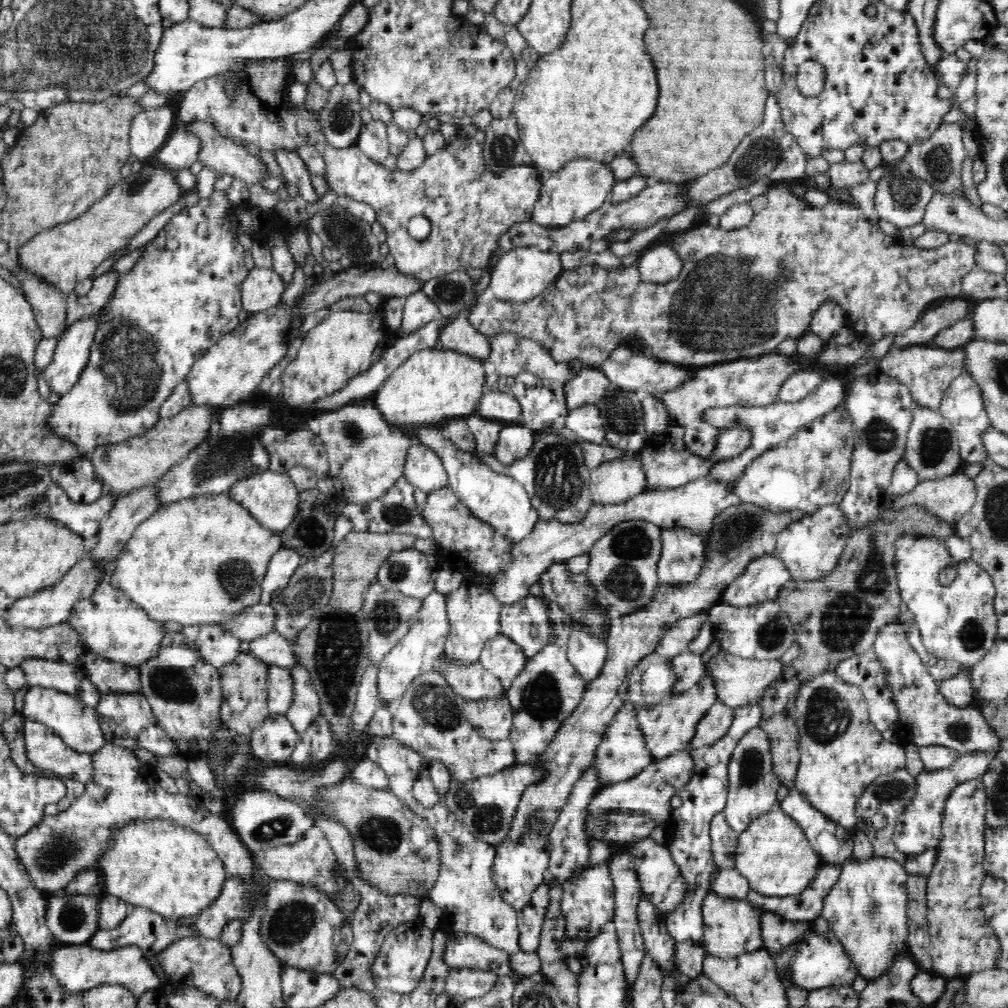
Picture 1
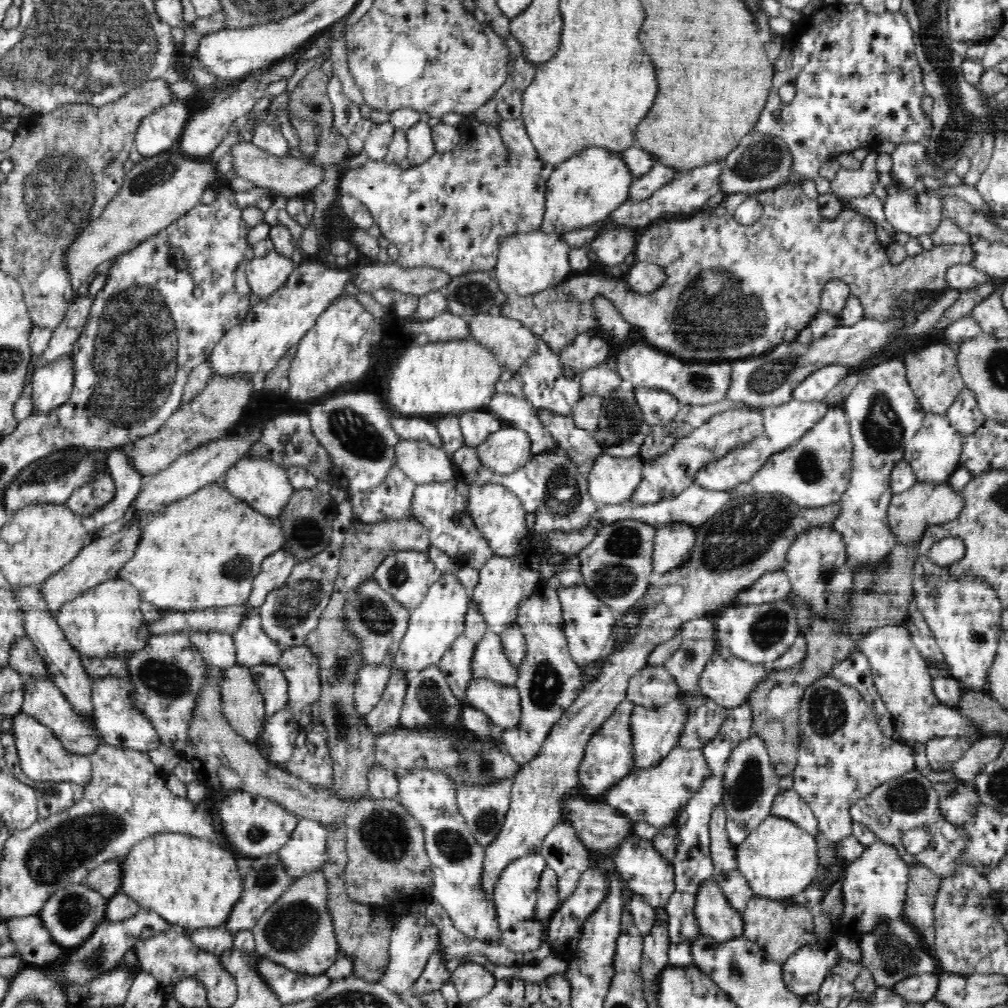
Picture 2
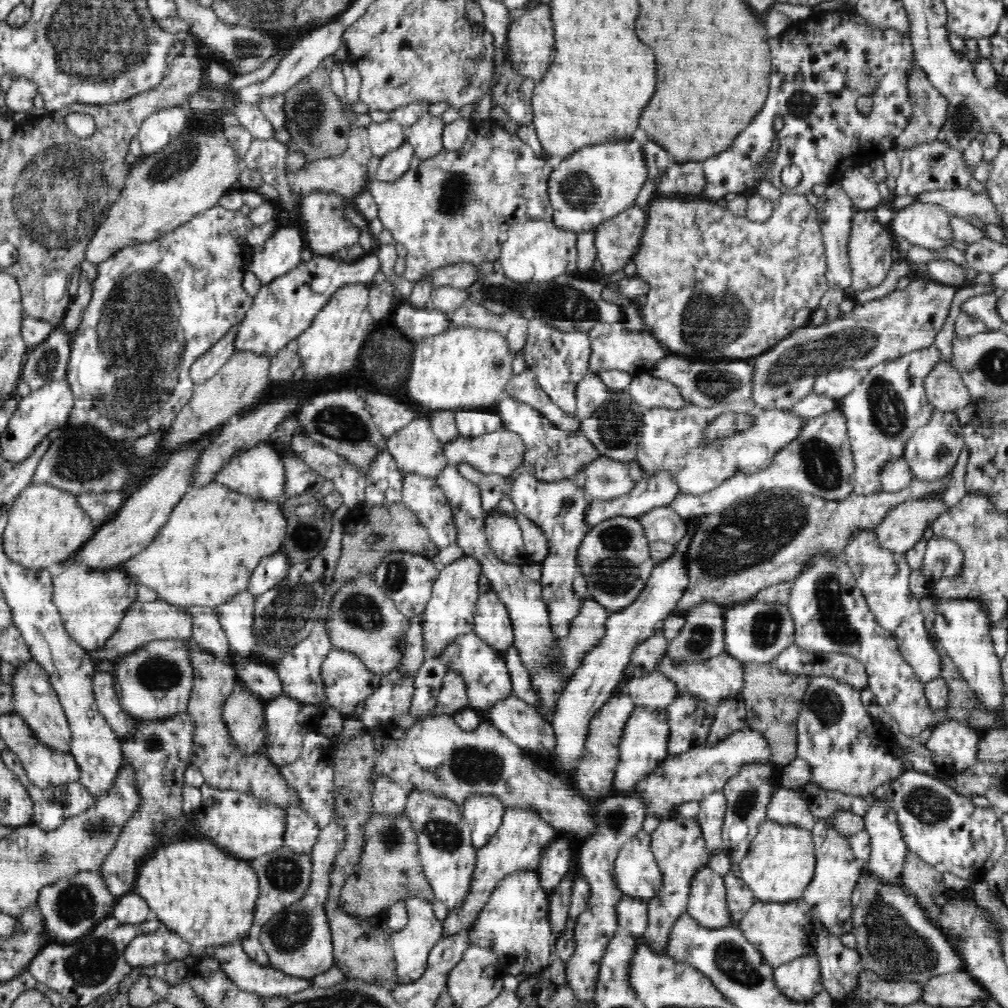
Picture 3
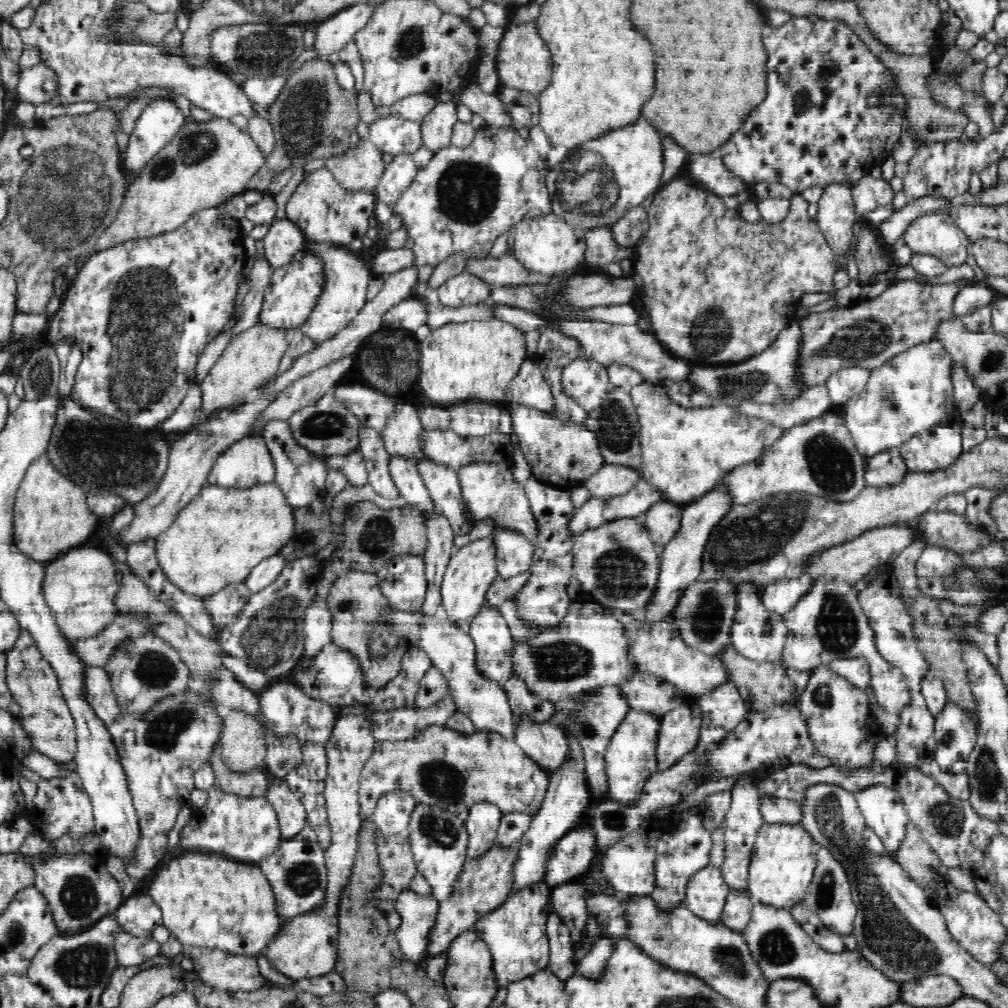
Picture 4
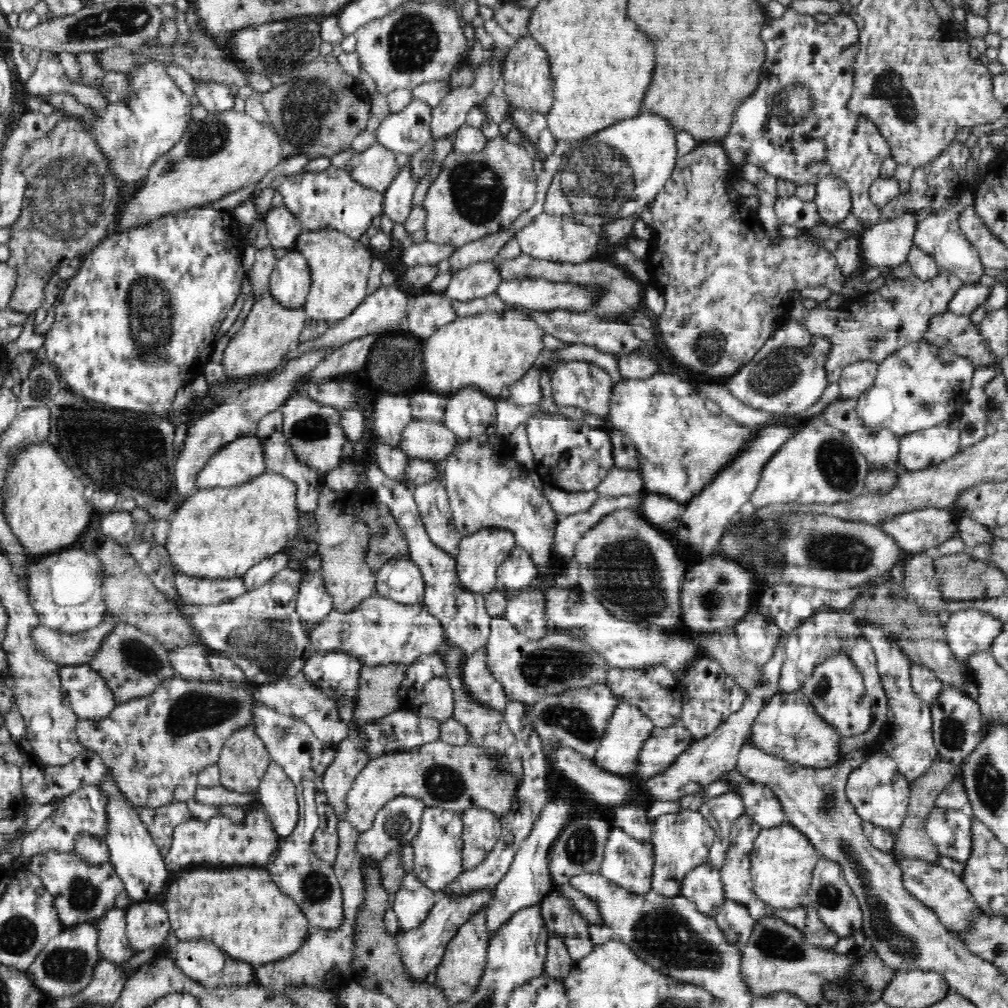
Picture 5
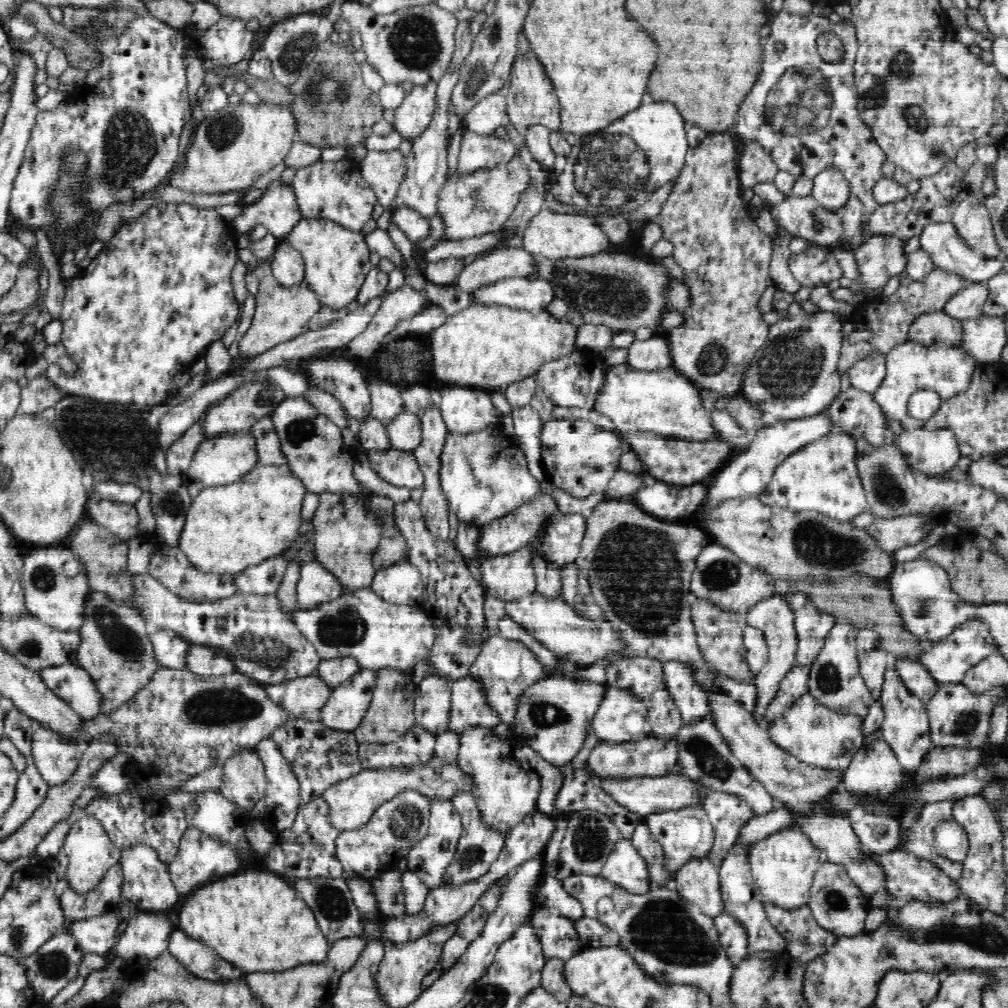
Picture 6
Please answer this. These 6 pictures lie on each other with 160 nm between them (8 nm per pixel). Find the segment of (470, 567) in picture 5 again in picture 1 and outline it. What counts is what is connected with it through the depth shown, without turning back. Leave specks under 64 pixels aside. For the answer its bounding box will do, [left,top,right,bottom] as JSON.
[377,588,451,705]

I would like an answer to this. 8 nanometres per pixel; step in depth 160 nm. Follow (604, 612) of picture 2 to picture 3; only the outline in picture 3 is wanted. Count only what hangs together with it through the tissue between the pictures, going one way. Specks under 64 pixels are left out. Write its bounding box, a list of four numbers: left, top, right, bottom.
[457,464,592,639]

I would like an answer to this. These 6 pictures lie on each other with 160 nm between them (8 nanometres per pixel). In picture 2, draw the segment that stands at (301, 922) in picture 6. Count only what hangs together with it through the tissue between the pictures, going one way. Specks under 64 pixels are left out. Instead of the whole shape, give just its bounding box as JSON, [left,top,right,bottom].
[120,833,243,933]

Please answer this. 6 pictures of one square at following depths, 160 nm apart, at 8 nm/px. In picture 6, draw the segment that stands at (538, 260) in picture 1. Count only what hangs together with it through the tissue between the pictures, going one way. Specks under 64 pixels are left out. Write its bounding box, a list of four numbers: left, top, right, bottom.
[522,210,609,260]

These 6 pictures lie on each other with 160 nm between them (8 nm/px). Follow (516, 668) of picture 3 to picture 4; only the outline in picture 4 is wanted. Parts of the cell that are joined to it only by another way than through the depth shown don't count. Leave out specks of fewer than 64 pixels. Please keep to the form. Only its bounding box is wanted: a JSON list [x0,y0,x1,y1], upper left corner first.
[502,672,554,723]

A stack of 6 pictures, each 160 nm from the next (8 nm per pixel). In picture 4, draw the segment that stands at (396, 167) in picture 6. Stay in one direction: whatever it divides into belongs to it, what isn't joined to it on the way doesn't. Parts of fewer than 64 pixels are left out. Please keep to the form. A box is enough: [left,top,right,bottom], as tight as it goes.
[324,139,386,192]

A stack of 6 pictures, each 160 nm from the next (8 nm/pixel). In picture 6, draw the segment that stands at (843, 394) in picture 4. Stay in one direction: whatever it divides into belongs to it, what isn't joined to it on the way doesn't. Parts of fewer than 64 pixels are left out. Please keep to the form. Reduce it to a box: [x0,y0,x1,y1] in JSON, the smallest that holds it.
[848,352,886,394]

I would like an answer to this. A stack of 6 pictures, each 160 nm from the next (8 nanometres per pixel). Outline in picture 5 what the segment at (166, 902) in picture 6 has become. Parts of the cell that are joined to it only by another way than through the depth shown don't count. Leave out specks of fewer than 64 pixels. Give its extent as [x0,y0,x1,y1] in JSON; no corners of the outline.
[97,772,170,903]

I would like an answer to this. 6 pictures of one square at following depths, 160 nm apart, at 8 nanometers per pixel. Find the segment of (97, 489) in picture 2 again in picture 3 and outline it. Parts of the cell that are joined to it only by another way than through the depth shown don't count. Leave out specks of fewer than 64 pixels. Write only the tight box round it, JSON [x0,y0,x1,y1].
[78,492,127,528]

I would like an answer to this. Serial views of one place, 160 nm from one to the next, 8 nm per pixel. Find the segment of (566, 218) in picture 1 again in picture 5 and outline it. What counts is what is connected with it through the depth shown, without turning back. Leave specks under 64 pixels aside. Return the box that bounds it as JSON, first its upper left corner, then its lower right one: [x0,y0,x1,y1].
[543,114,678,229]

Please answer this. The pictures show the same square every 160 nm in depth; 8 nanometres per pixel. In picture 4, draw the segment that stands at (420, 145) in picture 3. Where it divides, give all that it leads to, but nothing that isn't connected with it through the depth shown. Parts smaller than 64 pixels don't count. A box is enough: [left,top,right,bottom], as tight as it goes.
[421,98,457,152]

